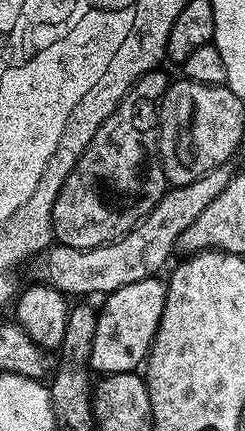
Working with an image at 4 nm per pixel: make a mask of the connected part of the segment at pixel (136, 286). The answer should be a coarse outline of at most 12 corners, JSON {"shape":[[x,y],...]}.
{"shape":[[123,285],[91,332],[93,372],[136,371],[152,350],[168,288]]}

